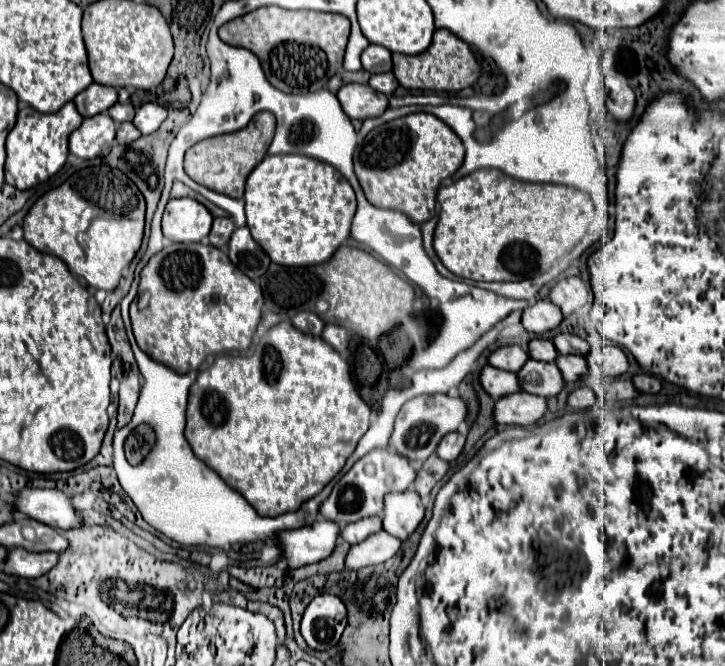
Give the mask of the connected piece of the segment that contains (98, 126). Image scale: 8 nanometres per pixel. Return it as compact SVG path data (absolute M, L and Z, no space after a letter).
M100 113L82 121L70 135L70 151L80 159L94 159L104 147L112 145L116 137L116 123L108 113Z

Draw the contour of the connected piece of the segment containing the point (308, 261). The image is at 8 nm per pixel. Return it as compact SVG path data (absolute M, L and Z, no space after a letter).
M266 155L246 181L246 217L252 237L270 259L286 267L320 265L348 239L356 195L332 165L306 155Z

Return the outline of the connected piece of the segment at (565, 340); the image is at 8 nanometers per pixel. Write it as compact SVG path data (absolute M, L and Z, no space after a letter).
M570 333L556 335L554 345L560 355L586 355L590 351L590 345L584 339L580 339L578 335L570 335Z

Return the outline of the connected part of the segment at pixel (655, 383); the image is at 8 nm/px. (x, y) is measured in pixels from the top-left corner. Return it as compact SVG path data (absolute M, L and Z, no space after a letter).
M638 373L634 375L634 385L642 391L642 393L660 393L662 391L662 381L654 375L646 375L646 373Z

